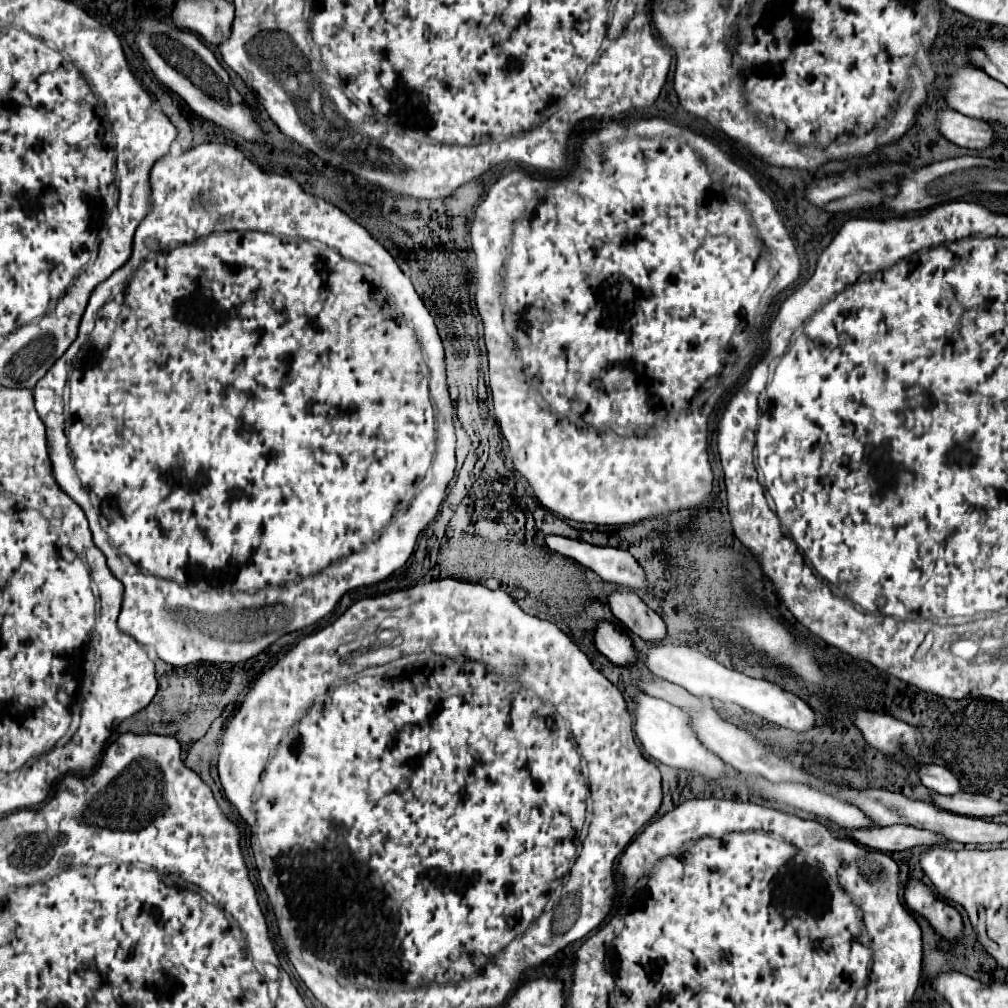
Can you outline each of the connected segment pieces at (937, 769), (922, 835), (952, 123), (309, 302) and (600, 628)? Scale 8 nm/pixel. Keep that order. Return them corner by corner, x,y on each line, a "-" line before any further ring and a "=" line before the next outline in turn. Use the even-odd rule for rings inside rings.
921,764
919,778
929,790
933,790
937,794
953,796
953,794
961,792
961,782
957,782
957,776
951,770
945,770
945,766
=
903,824
869,828
869,830
849,830
847,834
855,838
855,842
879,852
899,852
915,846
931,848
935,844
943,844
943,838
939,834
933,834
929,830
917,830
913,826
903,826
=
951,108
937,112
937,128
949,142
971,150
987,148
995,140
993,130
985,120
967,118
965,114
=
199,144
187,152
183,152
181,156
163,156
159,158
153,168
151,168
151,208
149,208
149,214
143,218
143,222
139,224
137,232
135,232
135,242
133,242
133,256
129,258
129,262
119,268
109,280
101,282
101,286
105,290
109,290
107,294
107,300
105,300
105,306
103,304
93,304
95,308
93,310
99,310
93,312
95,314
95,322
91,324
91,334
87,336
87,340
83,344
79,344
79,352
77,356
73,358
73,363
68,372
68,384
67,382
67,368
59,368
59,366
53,366
47,374
47,378
39,380
35,388
33,389
34,405
41,420
45,422
47,426
47,438
49,438
49,450
51,450
51,462
53,462
53,476
57,480
57,484
61,486
61,490
65,490
67,494
83,510
85,510
85,516
89,520
89,528
93,532
93,542
95,546
105,554
107,558
107,566
111,568
111,572
123,582
125,586
125,594
123,594
123,608
121,608
121,614
119,614
119,620
117,620
117,626
121,632
133,636
139,644
149,644
149,646
155,646
159,652
157,656
171,664
171,666
187,666
187,664
193,664
193,662
231,662
231,664
237,664
237,662
243,662
243,660
249,660
253,656
257,656
259,652
263,652
269,644
273,644
279,636
283,634
289,634
289,632
295,632
295,630
301,630
317,620
321,620
323,616
327,616
335,604
341,600
341,596
353,588
359,588
359,586
369,586
369,584
375,584
375,582
381,582
385,580
387,576
391,576
397,568
401,568
407,558
413,554
413,548
415,548
415,542
417,542
417,536
419,532
435,518
437,510
445,498
445,488
449,484
449,480
455,476
456,470
456,435
455,429
452,422
453,416
453,404
450,399
446,384
446,368
445,368
445,354
444,347
441,338
438,334
438,330
435,326
434,318
430,314
429,310
425,307
419,294
414,289
411,280
402,272
399,264
377,240
371,238
371,234
359,226
355,220
351,220
343,210
339,210
335,204
327,202
325,198
321,196
313,196
309,192
305,192
299,182
295,182
291,176
281,176
281,174
269,174
265,170
261,170
259,166
255,166
251,160
247,160
243,156
241,150
237,150
235,146
229,146
229,144
-
227,222
233,222
233,230
227,230
225,234
215,234
215,232
221,232
225,230
225,224
-
311,242
323,242
325,246
317,248
315,244
-
151,576
157,576
157,580
153,582
-
145,578
149,578
151,582
151,590
145,590
-
191,580
205,580
209,582
211,586
207,586
204,583
189,584
-
207,614
217,614
217,622
215,622
215,630
211,626
209,630
209,624
205,624
205,616
=
601,620
595,624
593,644
603,656
607,656
617,666
633,664
637,660
637,652
631,644
631,638
627,636
627,632
621,626
617,626
613,622

